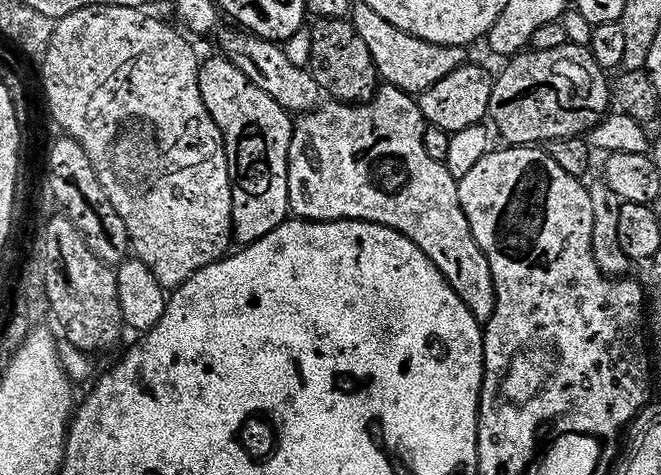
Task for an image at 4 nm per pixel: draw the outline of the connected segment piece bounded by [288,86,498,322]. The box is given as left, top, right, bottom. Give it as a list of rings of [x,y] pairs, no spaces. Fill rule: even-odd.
[[[384,86],[371,97],[370,102],[361,102],[355,106],[343,102],[326,104],[305,115],[301,124],[299,121],[294,136],[288,166],[291,211],[305,222],[365,220],[402,233],[423,250],[426,258],[434,262],[434,266],[438,266],[470,314],[474,314],[478,321],[487,322],[498,309],[490,266],[472,237],[472,225],[460,205],[457,177],[449,174],[447,164],[437,157],[436,161],[424,149],[424,136],[420,133],[422,117],[417,101],[401,88]]]

